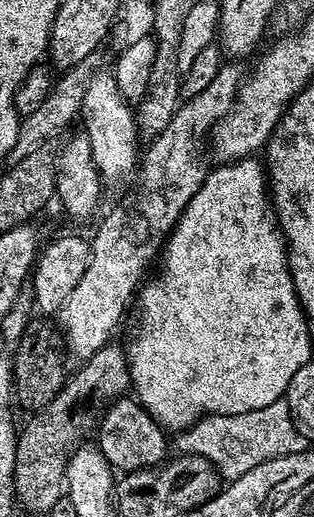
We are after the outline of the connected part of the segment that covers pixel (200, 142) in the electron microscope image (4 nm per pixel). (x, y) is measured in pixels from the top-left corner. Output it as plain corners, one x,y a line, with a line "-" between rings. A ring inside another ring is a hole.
223,63
221,70
212,78
208,85
208,90
200,90
200,94
189,97
174,113
172,122
168,122
166,129
153,137
149,141
150,149
145,149
144,155
140,160
140,167
136,172
136,181
138,185
134,188
134,193
127,200
122,200
102,221
98,224
98,233
92,240
92,249
90,251
90,261
84,270
84,278
76,282
76,290
68,294
68,302
59,308
56,313
58,324
62,327
62,332
66,335
65,351
71,352
74,356
79,356
79,361
85,362
90,356
107,344
111,343
114,331
118,328
118,323
122,320
122,315
126,312
126,303
131,303
132,297
139,291
144,277
147,275
146,267
154,260
154,255
163,251
164,245
171,232
174,231
174,225
178,223
179,217
186,208
190,199
200,190
200,186
206,181
208,163
202,157
202,148
204,152
204,141
208,136
209,122
217,122
229,112
230,107
234,105
238,95
238,88
242,85
244,72
237,68
237,63

